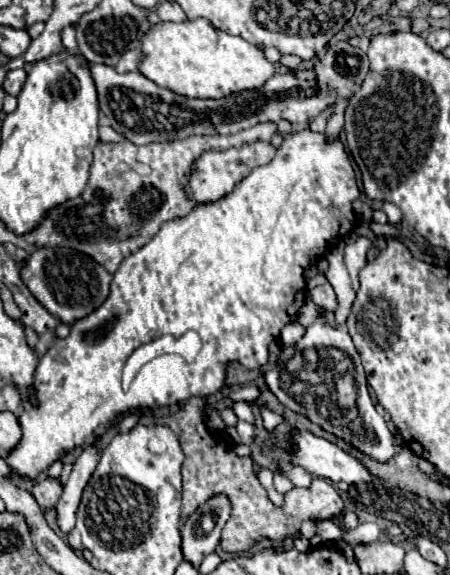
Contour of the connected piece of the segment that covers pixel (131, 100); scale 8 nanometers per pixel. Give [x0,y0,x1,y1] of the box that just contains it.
[88,64,336,144]

